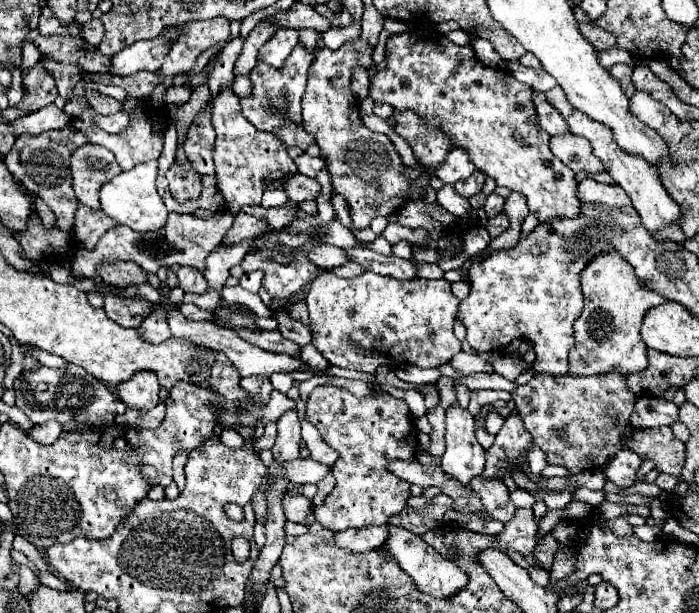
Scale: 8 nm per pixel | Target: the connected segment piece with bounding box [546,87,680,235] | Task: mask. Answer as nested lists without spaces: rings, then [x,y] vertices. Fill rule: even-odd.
[[[560,87],[550,89],[550,91],[546,93],[546,97],[548,97],[548,103],[550,103],[554,109],[558,109],[558,113],[566,119],[570,131],[572,131],[574,135],[586,137],[586,139],[590,141],[594,155],[604,163],[604,169],[612,175],[614,183],[620,185],[620,187],[628,193],[628,197],[632,199],[634,209],[638,211],[638,215],[640,215],[640,219],[642,219],[642,225],[644,225],[652,235],[654,235],[656,231],[664,229],[666,225],[672,225],[672,223],[678,223],[678,221],[680,221],[680,207],[678,207],[678,203],[672,201],[672,197],[664,191],[664,187],[660,185],[658,173],[652,171],[652,165],[650,165],[646,159],[640,159],[638,155],[628,155],[626,151],[620,151],[620,147],[616,147],[616,141],[614,141],[612,131],[608,131],[608,127],[604,127],[602,123],[596,123],[594,119],[588,119],[588,115],[584,115],[582,111],[576,111],[576,109],[568,103],[568,99],[566,99],[566,95],[564,95],[564,91],[562,91]]]

